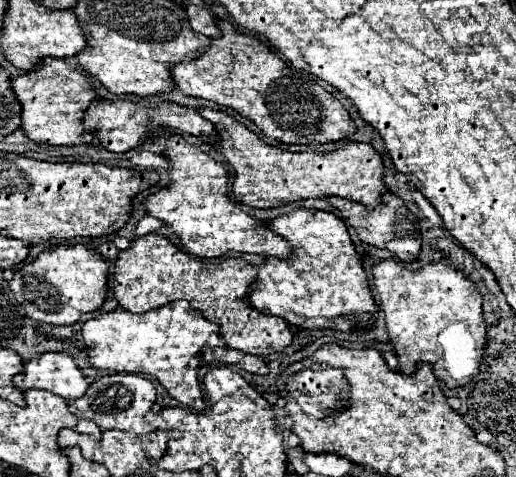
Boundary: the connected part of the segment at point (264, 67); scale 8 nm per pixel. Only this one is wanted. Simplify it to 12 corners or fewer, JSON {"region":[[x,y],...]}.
{"region":[[217,19],[221,37],[173,65],[185,95],[265,137],[319,145],[355,131],[311,75]]}

